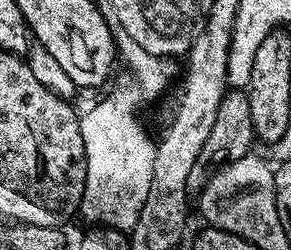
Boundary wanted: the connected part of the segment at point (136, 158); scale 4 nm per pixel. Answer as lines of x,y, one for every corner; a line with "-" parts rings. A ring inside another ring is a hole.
117,30
114,35
114,47
124,58
128,71
132,76
128,83
116,87
112,95
105,97
101,103
96,103
88,112
80,115
80,128
82,129
82,145
86,149
86,185
84,186
84,200
80,202
79,214
89,219
89,224
116,227
125,233
131,232
142,213
142,205
152,188
154,177
154,157
156,156
157,140
148,136
146,128
140,124
140,103
152,103
168,87
168,82
176,75
176,67
171,58
146,53
130,33

